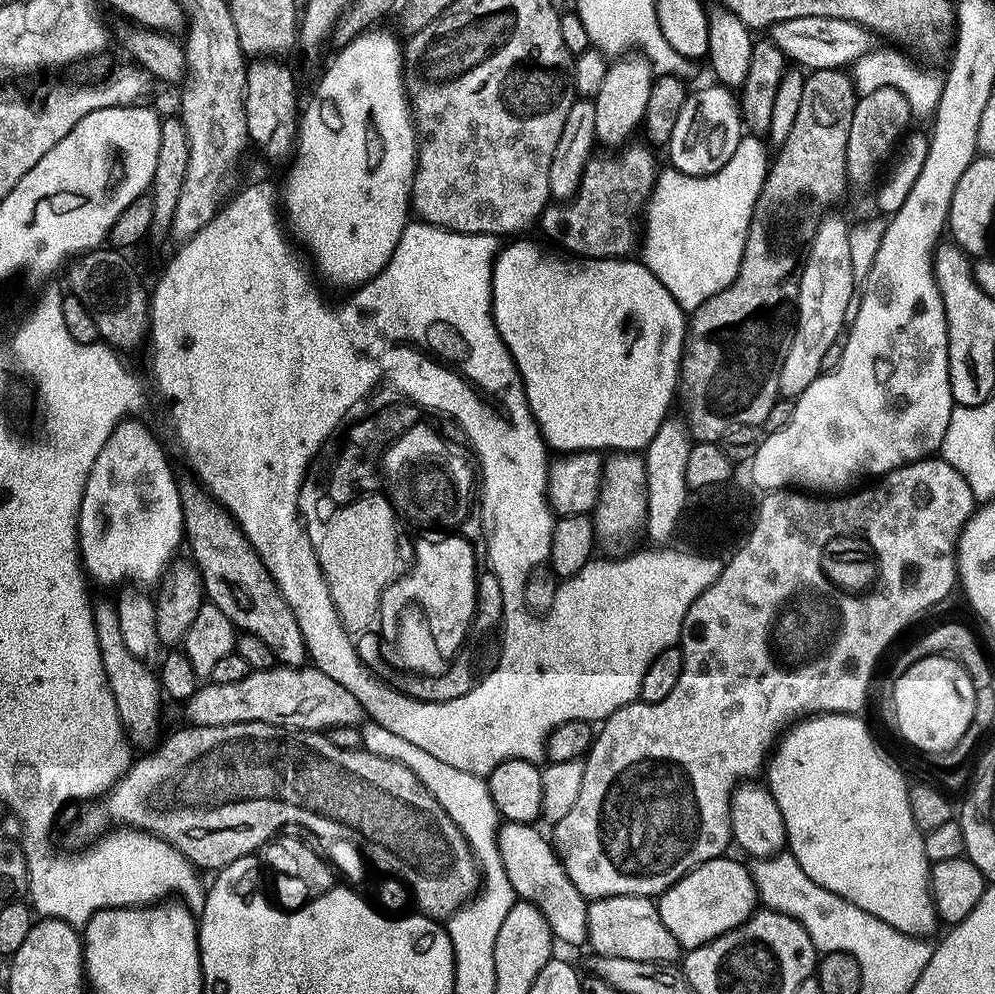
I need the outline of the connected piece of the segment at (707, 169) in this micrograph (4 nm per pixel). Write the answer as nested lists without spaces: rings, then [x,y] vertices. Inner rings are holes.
[[[712,82],[709,88],[689,91],[680,108],[673,133],[666,145],[671,167],[682,174],[691,176],[709,176],[714,174],[738,150],[742,135],[742,119],[737,97],[719,83]]]

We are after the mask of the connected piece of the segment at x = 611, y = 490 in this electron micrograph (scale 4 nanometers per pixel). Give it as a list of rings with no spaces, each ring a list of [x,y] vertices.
[[[617,451],[603,461],[600,493],[590,515],[596,542],[608,554],[624,554],[641,538],[647,522],[647,466],[645,457],[636,452]]]

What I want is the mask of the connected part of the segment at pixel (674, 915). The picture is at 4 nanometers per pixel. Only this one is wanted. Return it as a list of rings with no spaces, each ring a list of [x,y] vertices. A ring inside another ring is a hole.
[[[719,856],[690,870],[678,882],[670,885],[658,897],[658,907],[666,930],[674,934],[681,949],[697,948],[738,926],[742,926],[757,911],[756,883],[752,881],[749,865]]]

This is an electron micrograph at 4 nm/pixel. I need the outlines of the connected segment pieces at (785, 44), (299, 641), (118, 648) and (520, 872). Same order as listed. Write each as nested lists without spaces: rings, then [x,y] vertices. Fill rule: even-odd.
[[[808,15],[806,18],[784,19],[768,30],[769,39],[781,50],[785,59],[809,71],[844,68],[873,51],[878,44],[875,33],[861,24],[849,20],[822,18]],[[877,40],[877,41],[876,41]],[[794,61],[794,62],[792,62]]]
[[[195,475],[180,476],[180,501],[184,515],[186,548],[192,551],[191,559],[200,572],[203,595],[244,634],[266,643],[281,665],[298,668],[309,659],[308,647],[294,610],[280,593],[276,579],[271,576],[262,558],[232,517],[232,513],[212,497],[212,493]]]
[[[97,599],[92,609],[92,617],[102,654],[102,664],[106,670],[108,685],[114,694],[116,713],[120,716],[120,726],[124,729],[127,739],[137,749],[138,747],[144,748],[140,750],[151,749],[162,736],[162,731],[160,732],[162,689],[157,673],[153,669],[151,672],[145,661],[139,660],[134,654],[130,654],[130,650],[126,650],[122,626],[118,626],[118,610],[111,599],[109,601]]]
[[[501,823],[496,833],[498,850],[506,878],[521,901],[533,904],[544,915],[553,937],[564,944],[583,945],[588,938],[589,901],[576,889],[564,869],[564,863],[556,855],[551,839],[548,840],[532,824]]]

